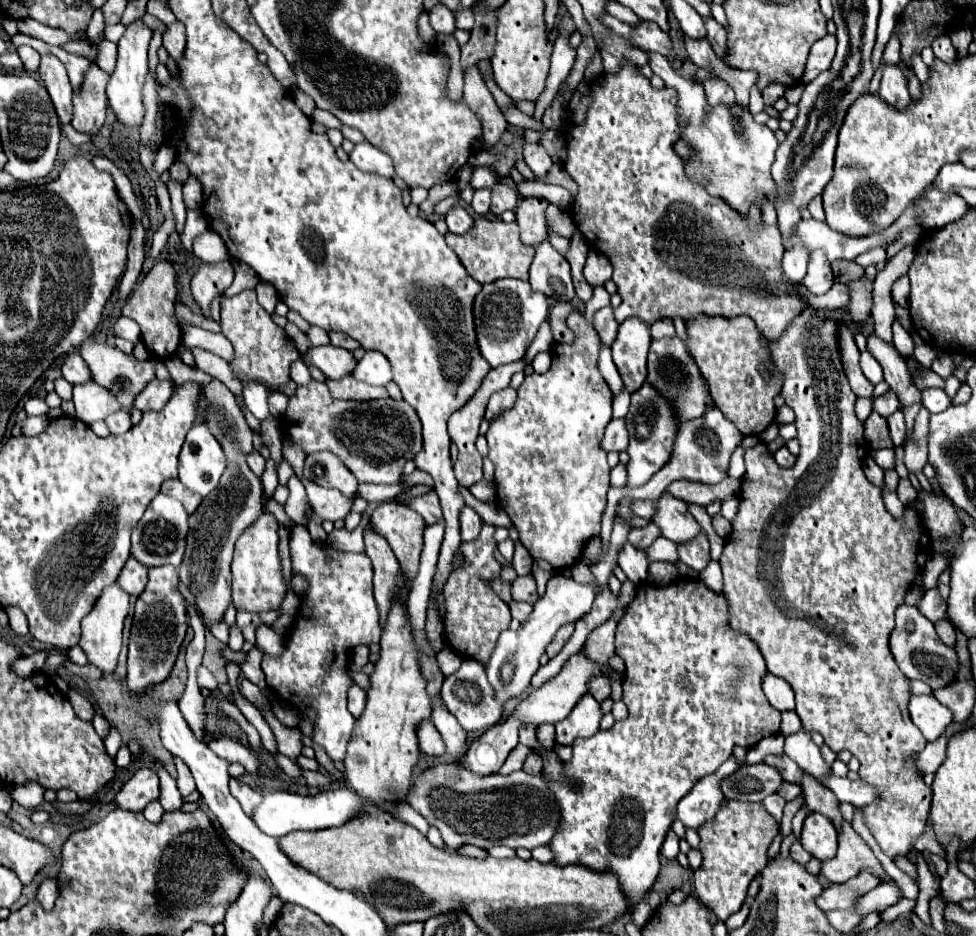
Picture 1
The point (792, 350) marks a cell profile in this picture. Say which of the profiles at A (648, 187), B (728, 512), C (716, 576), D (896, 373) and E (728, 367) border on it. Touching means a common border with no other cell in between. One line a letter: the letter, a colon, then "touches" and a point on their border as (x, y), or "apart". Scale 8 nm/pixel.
A: touches (789, 324)
B: touches (737, 508)
C: touches (722, 575)
D: apart
E: touches (775, 367)

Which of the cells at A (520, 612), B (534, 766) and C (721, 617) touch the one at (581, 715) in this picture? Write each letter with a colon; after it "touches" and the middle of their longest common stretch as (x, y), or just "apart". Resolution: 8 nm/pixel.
A: apart
B: apart
C: touches (585, 738)

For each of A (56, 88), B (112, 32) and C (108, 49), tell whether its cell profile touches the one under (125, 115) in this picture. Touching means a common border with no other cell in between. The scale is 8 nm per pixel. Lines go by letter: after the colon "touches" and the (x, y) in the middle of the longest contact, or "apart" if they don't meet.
A: apart
B: touches (122, 34)
C: touches (116, 59)

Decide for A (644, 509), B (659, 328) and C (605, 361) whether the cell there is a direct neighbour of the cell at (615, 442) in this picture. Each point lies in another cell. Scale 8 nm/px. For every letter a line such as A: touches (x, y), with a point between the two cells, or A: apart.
A: apart
B: apart
C: apart

